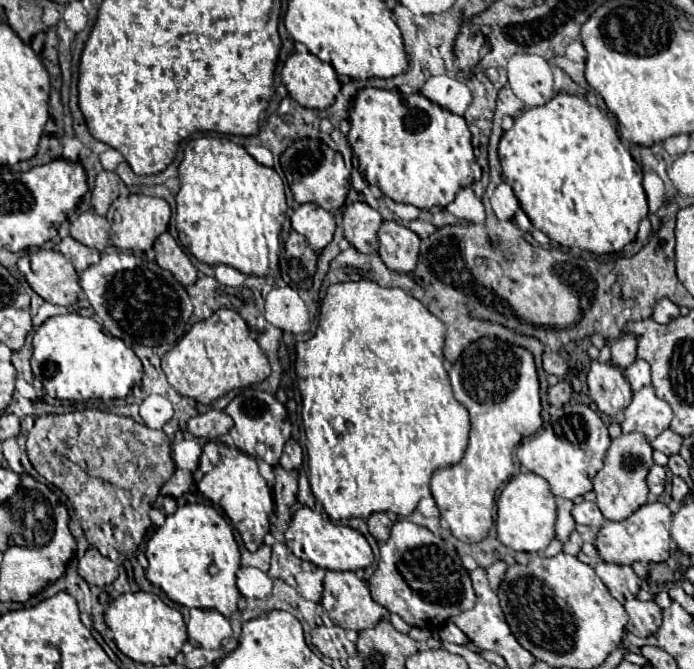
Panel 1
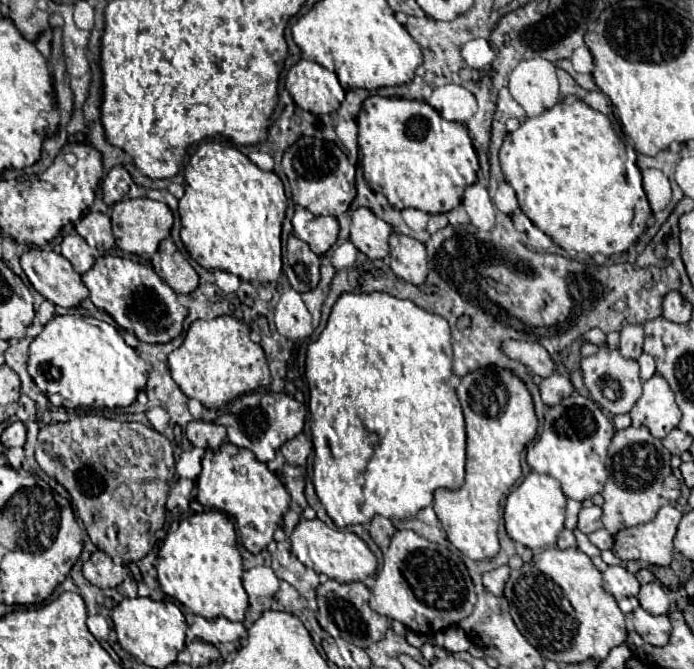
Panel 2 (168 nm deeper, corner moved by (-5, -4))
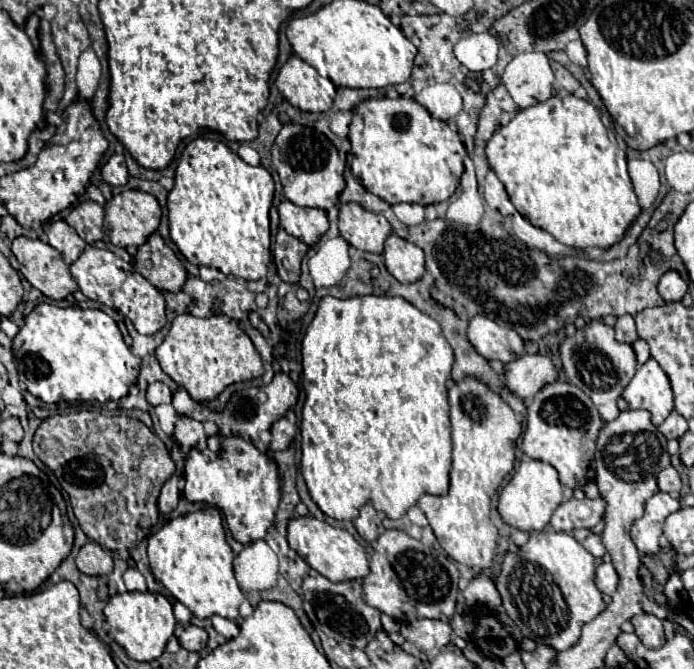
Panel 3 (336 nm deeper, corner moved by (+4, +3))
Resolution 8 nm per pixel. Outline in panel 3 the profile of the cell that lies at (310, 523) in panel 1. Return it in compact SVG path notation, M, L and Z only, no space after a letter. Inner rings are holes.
M312 515L290 519L288 543L312 569L316 569L330 581L346 581L368 575L368 559L364 547L346 529L332 527L326 521L318 521Z

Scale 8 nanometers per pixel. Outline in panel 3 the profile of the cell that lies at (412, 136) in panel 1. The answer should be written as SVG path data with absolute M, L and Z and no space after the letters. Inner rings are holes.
M366 99L352 115L348 139L351 171L356 179L386 203L432 205L446 201L458 187L464 173L466 149L448 123L434 119L418 101Z

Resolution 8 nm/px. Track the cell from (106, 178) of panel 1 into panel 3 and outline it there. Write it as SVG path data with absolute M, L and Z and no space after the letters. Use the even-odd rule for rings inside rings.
M112 155L108 163L102 167L102 181L106 181L112 187L120 187L128 183L128 171L122 155Z

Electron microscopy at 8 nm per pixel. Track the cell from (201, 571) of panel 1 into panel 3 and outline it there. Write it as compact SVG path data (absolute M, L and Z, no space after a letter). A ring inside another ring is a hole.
M204 507L170 519L158 533L148 537L150 569L174 599L186 605L198 619L220 615L238 619L238 607L244 595L234 579L234 553L226 543L222 515L216 507Z

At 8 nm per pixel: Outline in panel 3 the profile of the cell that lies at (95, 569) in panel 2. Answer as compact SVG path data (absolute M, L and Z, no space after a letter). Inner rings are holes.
M86 543L76 557L76 565L86 575L108 575L114 569L112 557L98 543Z

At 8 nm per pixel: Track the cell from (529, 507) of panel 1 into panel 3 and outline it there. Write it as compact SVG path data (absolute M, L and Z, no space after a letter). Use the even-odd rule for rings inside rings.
M522 459L510 483L500 491L498 513L506 525L516 527L524 533L532 533L532 531L542 531L550 523L552 511L560 503L562 503L562 485L558 481L558 471L548 463Z

